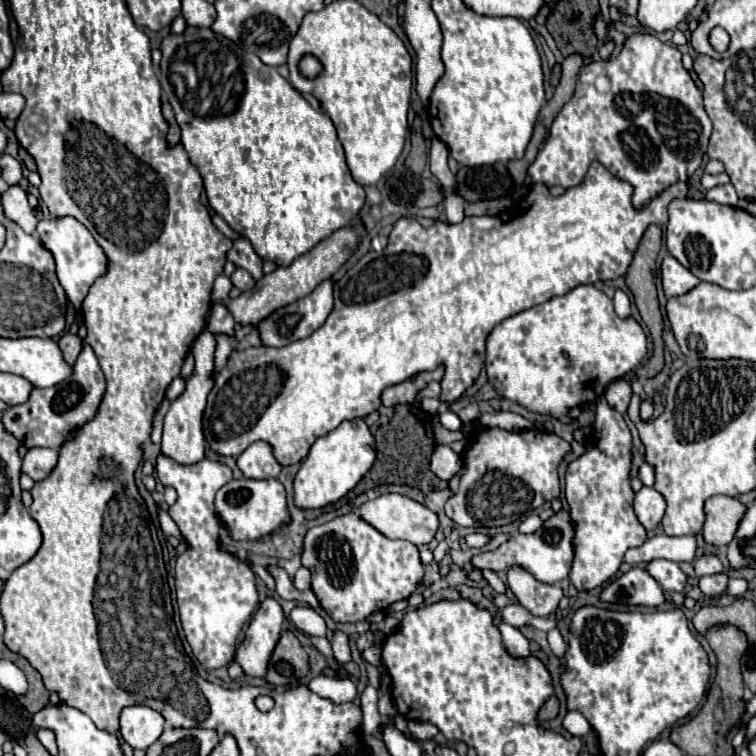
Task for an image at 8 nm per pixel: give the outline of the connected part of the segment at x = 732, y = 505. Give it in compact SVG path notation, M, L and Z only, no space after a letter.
M712 496L704 504L706 520L702 528L702 538L706 544L724 546L732 540L746 506L730 496Z

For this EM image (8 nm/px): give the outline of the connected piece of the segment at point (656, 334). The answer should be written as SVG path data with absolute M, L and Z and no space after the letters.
M652 224L648 226L648 230L644 232L644 238L640 240L640 246L634 254L634 260L626 272L626 286L630 288L630 292L634 294L634 300L636 300L636 308L642 316L642 320L646 322L648 330L650 330L650 336L652 336L652 342L654 342L654 350L652 350L652 356L650 360L644 364L644 372L646 374L656 374L662 370L664 366L664 342L662 342L662 314L660 314L660 308L658 308L658 298L656 298L656 284L654 284L654 272L652 268L656 268L656 258L658 258L658 252L660 252L660 246L662 246L662 230L660 226Z

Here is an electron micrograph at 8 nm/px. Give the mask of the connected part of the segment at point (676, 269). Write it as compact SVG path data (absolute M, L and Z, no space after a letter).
M668 254L664 258L664 262L662 262L662 286L664 286L666 298L682 296L698 284L700 284L700 280L688 268L684 268L674 256Z

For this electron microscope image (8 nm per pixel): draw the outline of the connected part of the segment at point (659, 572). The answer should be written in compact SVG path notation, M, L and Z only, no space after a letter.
M656 560L656 562L650 562L646 566L646 570L668 592L682 592L686 586L686 574L680 570L680 566L676 562Z

